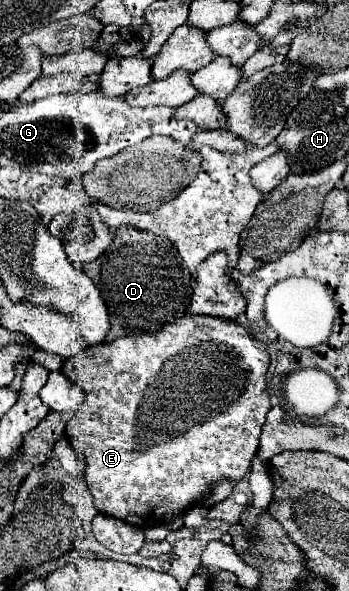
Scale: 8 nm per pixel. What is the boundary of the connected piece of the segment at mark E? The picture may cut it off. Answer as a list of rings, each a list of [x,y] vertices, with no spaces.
[[[184,316],[184,318],[178,318],[174,324],[166,324],[154,334],[116,338],[114,342],[102,342],[98,346],[88,346],[76,356],[66,358],[62,364],[62,374],[68,376],[74,384],[78,384],[86,394],[86,400],[80,404],[80,408],[74,412],[74,416],[66,424],[66,436],[70,444],[74,446],[74,450],[86,462],[86,480],[94,496],[96,508],[102,514],[120,518],[128,524],[150,526],[152,522],[146,516],[182,514],[188,508],[192,508],[192,504],[198,502],[200,494],[210,484],[218,480],[226,478],[226,480],[240,482],[250,468],[250,460],[256,456],[256,450],[260,444],[260,430],[262,430],[262,424],[266,422],[268,410],[272,408],[270,394],[266,392],[268,366],[270,366],[270,354],[266,350],[266,344],[256,340],[246,330],[246,326],[238,324],[236,320],[218,320],[218,316]]]

